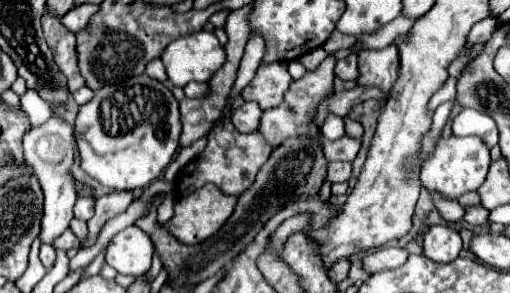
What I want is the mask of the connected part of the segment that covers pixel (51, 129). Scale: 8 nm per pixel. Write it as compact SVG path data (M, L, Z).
M57 114L47 120L43 126L33 128L25 132L23 136L23 150L25 150L25 162L35 168L35 174L39 178L39 184L45 194L45 206L43 206L43 220L41 220L41 244L53 244L57 236L61 236L73 218L73 206L77 200L75 194L75 178L71 174L73 158L75 158L75 140L73 140L73 126L67 124Z

